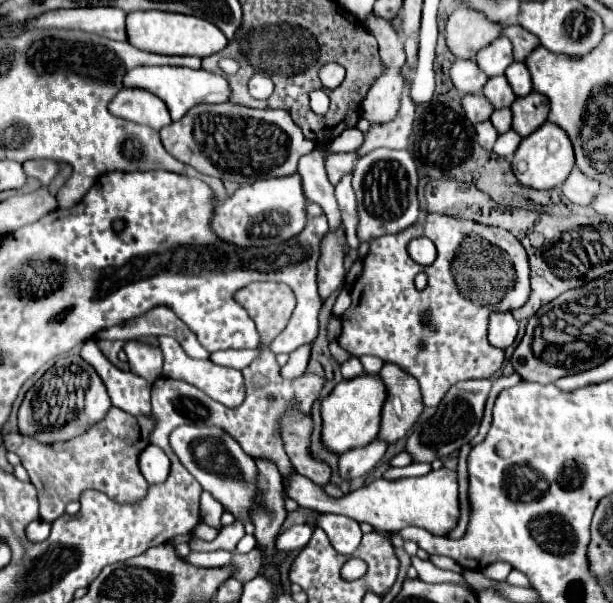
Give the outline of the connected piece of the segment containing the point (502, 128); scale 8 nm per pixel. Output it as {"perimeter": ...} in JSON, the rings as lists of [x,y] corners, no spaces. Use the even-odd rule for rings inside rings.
{"perimeter":[[[500,108],[500,110],[494,110],[494,112],[492,112],[490,122],[496,126],[498,134],[508,132],[508,130],[512,128],[512,112],[510,112],[510,108]]]}

